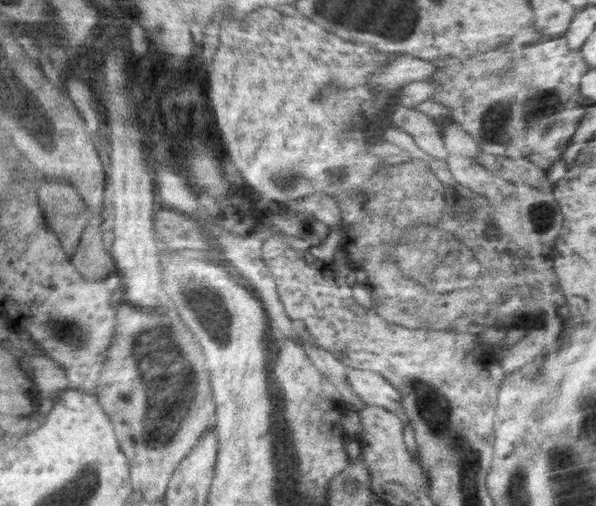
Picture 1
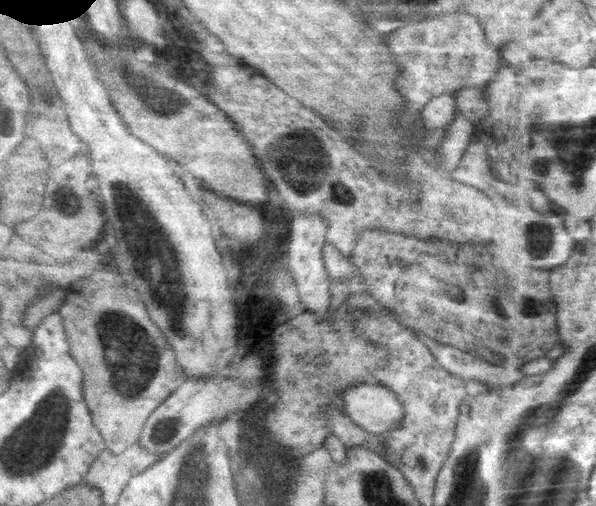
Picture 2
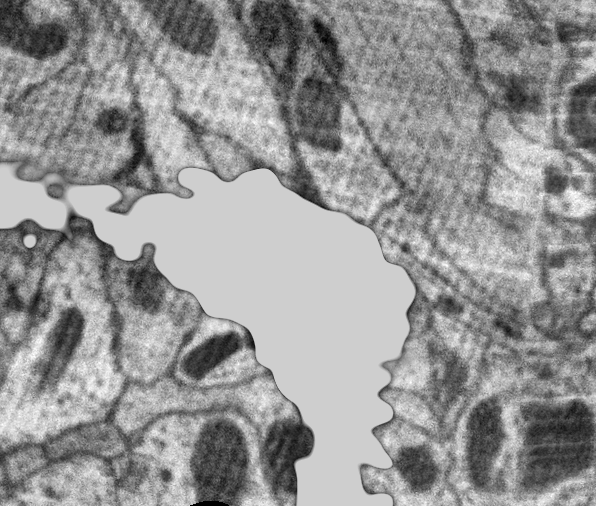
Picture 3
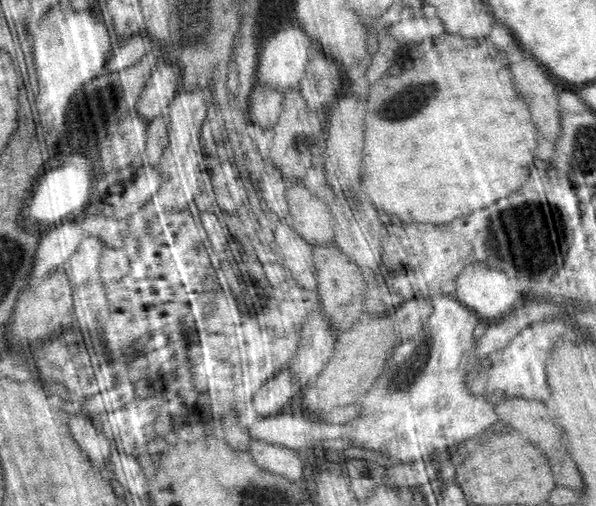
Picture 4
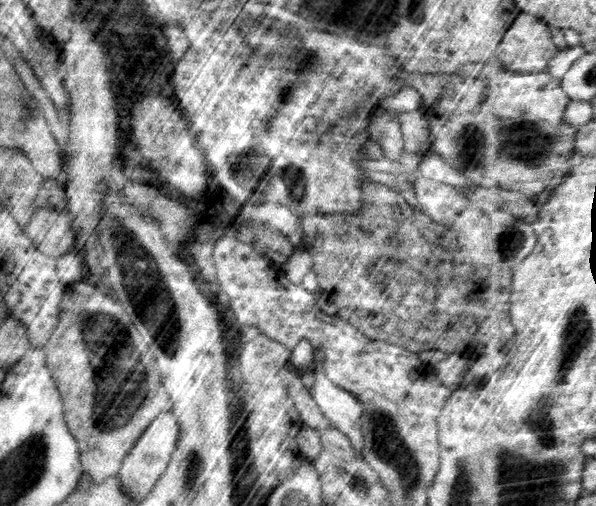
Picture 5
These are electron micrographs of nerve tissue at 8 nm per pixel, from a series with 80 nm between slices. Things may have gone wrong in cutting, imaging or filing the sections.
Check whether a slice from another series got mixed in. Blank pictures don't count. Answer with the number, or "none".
4

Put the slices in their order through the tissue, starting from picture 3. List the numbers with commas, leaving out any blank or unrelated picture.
3, 2, 5, 1

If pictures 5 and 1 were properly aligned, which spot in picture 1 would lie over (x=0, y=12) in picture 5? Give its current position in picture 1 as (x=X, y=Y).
(x=33, y=12)

